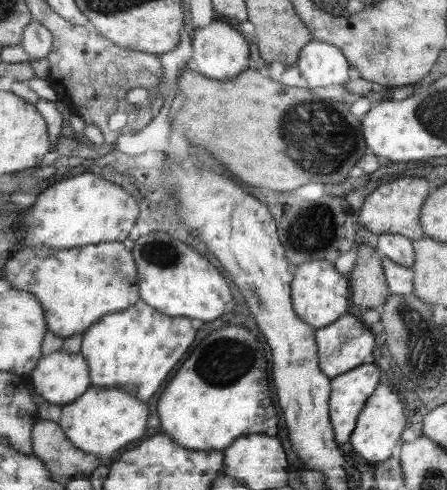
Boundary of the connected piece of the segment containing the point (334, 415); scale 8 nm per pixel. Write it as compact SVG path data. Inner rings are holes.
M371 363L362 364L362 367L334 376L330 380L333 390L329 394L329 420L333 422L333 436L338 444L349 442L357 425L358 415L365 406L365 400L376 390L378 376L380 376L380 370L374 366L374 363Z

